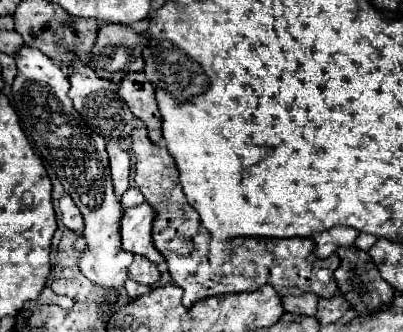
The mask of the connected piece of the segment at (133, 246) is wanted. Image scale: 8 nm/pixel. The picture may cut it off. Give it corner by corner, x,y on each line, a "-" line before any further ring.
143,203
131,209
125,209
121,219
121,243
123,249
129,253
137,253
147,257
151,263
161,265
165,259
155,249
151,241
151,223
153,223
153,209

